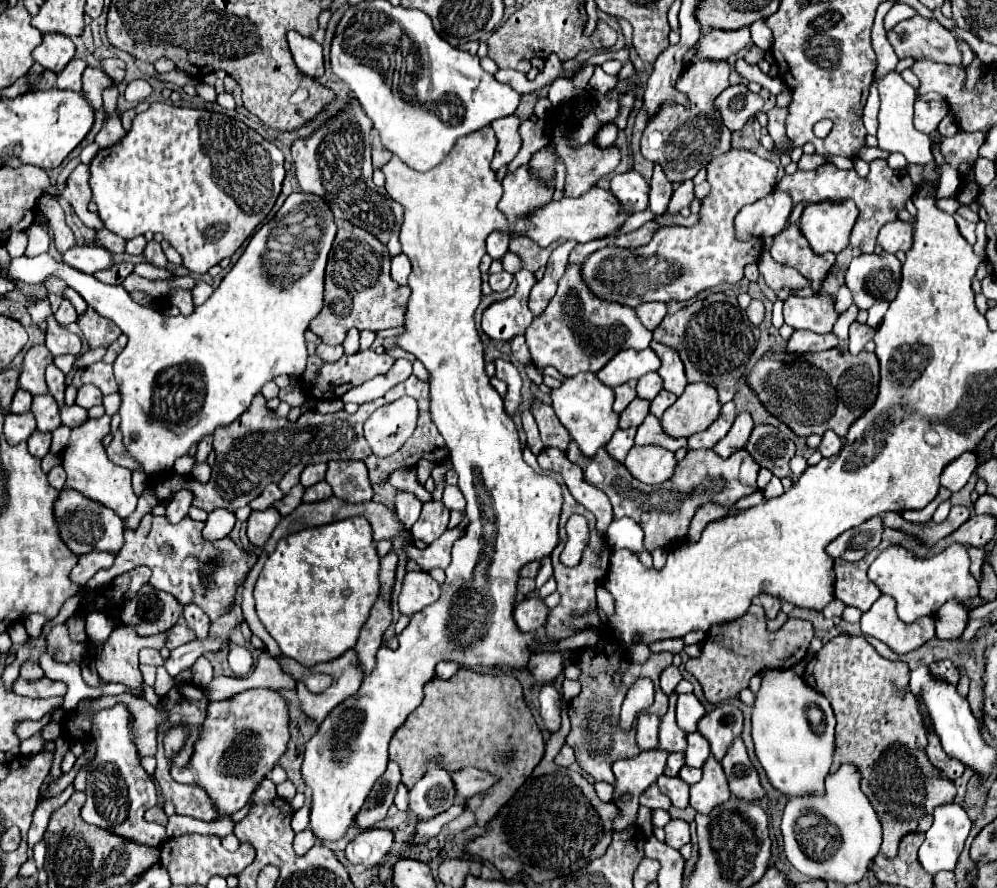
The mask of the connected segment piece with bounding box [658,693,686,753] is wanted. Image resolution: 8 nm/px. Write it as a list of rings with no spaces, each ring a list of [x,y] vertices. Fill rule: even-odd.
[[[676,693],[670,695],[670,707],[668,713],[662,717],[660,723],[660,749],[672,753],[672,751],[684,751],[686,749],[686,731],[682,731],[676,723]]]

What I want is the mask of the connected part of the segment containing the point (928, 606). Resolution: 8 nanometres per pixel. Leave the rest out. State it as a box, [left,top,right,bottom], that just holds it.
[868,543,978,623]

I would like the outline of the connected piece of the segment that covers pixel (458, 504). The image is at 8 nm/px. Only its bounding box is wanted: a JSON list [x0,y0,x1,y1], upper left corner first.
[444,485,466,511]

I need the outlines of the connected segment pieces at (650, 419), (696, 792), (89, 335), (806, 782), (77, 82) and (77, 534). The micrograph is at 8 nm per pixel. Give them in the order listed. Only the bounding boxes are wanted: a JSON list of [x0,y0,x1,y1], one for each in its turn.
[[636,413,686,451],[690,757,730,813],[78,307,122,349],[752,669,836,797],[58,59,86,93],[54,489,124,555]]

